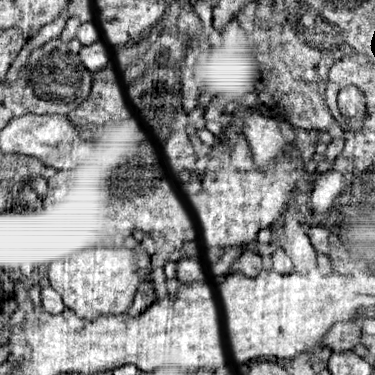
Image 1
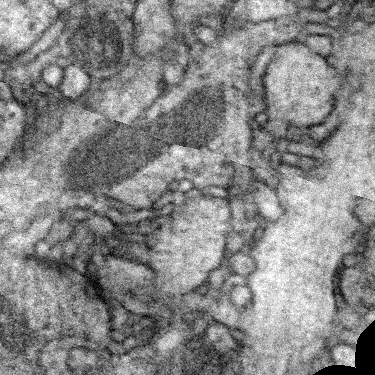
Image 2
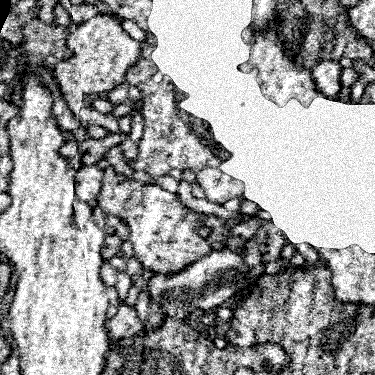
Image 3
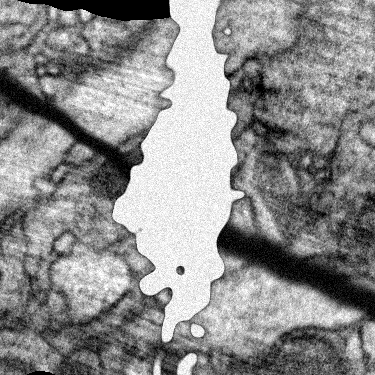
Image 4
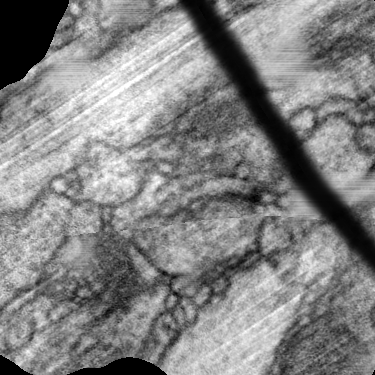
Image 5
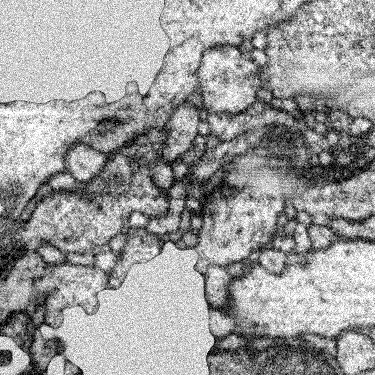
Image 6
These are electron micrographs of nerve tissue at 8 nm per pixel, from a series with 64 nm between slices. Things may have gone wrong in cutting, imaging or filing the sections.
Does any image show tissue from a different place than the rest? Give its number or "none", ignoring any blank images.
none

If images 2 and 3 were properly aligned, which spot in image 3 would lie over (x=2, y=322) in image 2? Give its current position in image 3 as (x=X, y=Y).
(x=342, y=331)

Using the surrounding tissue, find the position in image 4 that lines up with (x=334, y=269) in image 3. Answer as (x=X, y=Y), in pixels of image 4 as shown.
(x=256, y=45)

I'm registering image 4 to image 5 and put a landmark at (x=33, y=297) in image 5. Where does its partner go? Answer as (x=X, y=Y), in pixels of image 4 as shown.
(x=346, y=129)

